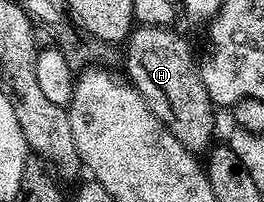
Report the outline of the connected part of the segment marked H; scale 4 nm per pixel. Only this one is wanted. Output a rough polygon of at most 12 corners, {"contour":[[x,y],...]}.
{"contour":[[139,25],[126,78],[185,149],[217,111],[185,36]]}

